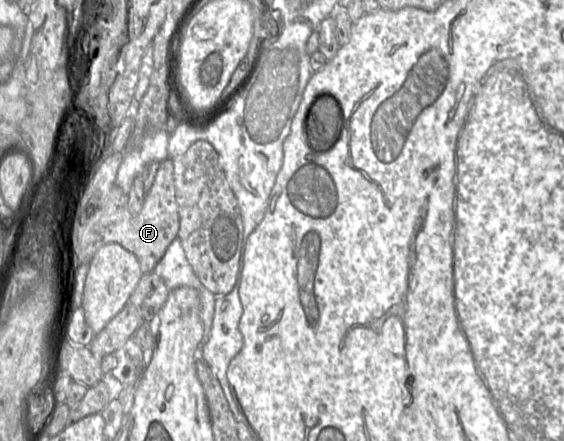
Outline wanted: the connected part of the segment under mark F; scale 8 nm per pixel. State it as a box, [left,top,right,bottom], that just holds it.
[74,158,180,274]

